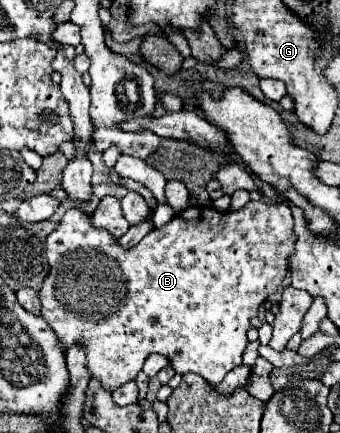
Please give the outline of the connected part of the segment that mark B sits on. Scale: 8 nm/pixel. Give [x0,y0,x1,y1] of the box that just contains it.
[39,201,295,391]

